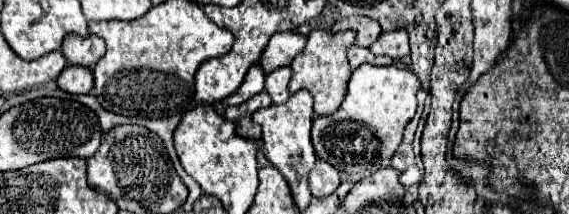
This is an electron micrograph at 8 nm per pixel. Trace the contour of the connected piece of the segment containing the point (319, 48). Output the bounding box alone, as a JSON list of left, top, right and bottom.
[289,30,355,116]

